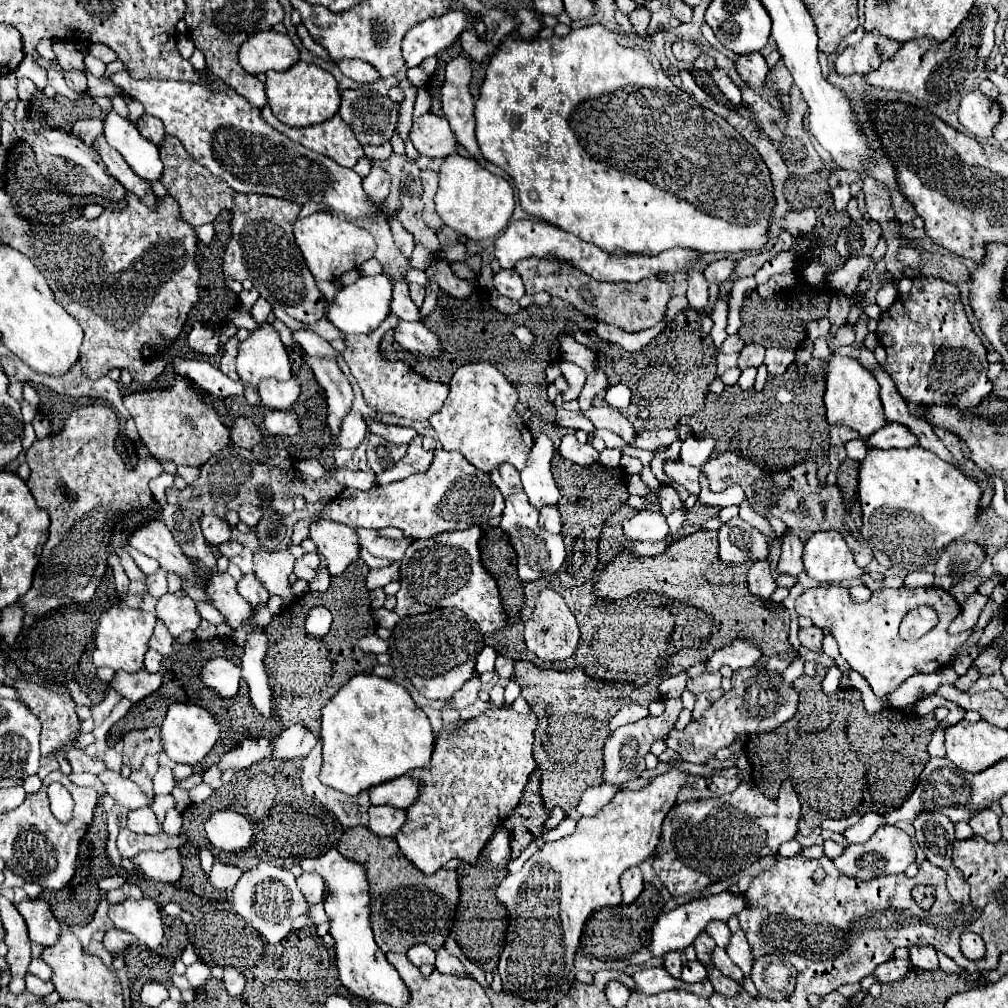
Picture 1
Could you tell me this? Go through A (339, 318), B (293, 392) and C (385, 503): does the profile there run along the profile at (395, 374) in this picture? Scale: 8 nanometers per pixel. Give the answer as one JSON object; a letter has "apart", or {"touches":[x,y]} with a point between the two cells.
{"A":{"touches":[368,332]},"B":"apart","C":"apart"}

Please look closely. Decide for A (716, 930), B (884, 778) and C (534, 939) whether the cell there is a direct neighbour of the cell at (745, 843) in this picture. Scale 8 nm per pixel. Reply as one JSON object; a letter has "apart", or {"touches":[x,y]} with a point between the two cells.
{"A":"apart","B":{"touches":[799,801]},"C":{"touches":[662,827]}}

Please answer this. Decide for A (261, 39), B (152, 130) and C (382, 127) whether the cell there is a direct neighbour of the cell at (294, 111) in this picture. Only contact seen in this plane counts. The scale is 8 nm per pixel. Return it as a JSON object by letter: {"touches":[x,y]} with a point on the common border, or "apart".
{"A":{"touches":[284,70]},"B":"apart","C":{"touches":[340,101]}}

